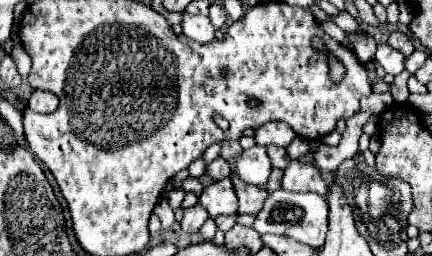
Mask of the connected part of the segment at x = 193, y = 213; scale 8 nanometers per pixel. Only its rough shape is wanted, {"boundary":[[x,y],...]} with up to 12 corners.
{"boundary":[[196,203],[184,209],[182,229],[196,233],[208,219],[204,207]]}

